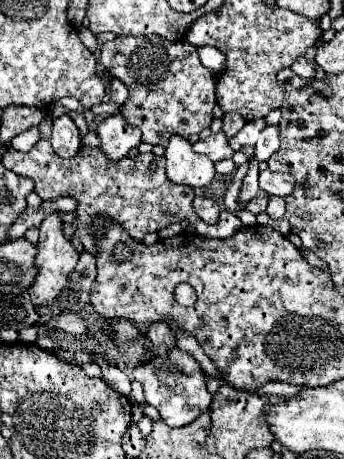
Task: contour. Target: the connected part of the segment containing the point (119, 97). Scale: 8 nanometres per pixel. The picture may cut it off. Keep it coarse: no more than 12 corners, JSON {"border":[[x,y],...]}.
{"border":[[113,79],[109,97],[123,105],[129,97],[127,87],[119,79]]}

